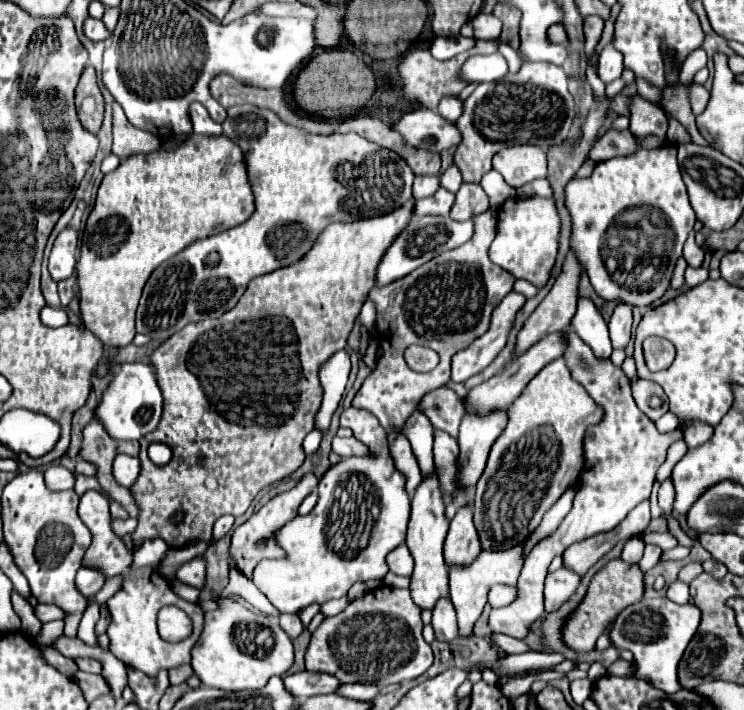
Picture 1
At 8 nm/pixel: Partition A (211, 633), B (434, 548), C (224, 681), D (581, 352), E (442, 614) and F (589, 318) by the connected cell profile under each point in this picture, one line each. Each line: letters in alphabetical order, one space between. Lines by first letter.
A C
B
D
E
F

